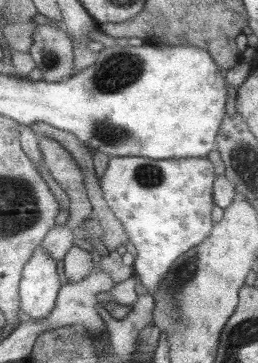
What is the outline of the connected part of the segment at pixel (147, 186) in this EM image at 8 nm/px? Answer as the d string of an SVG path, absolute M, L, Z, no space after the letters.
M118 156L109 159L100 184L104 199L123 223L128 241L137 250L132 267L149 294L155 296L156 288L175 260L203 242L212 231L215 177L214 164L208 157L145 160L140 156Z

